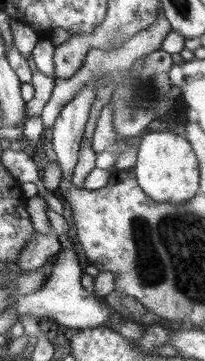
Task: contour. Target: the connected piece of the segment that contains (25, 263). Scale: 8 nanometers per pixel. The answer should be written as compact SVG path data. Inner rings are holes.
M35 231L28 240L28 245L19 254L16 267L21 268L23 272L42 270L49 267L61 249L57 233L50 231L47 235L43 235Z

